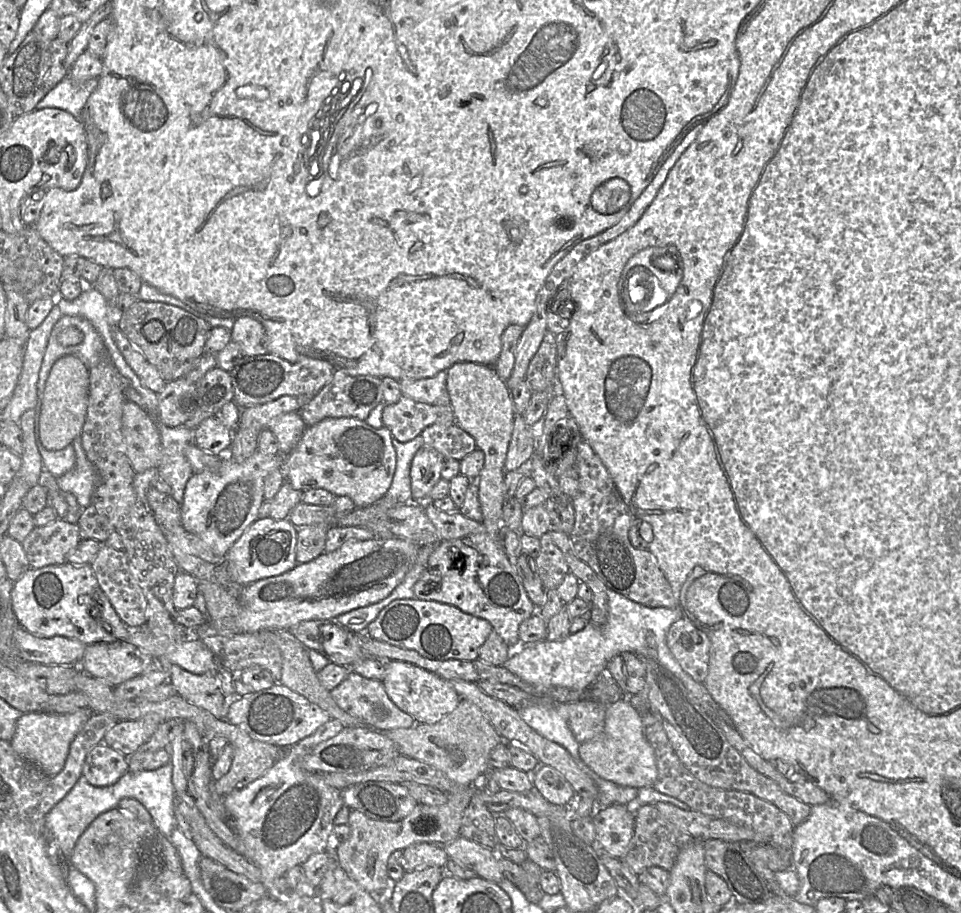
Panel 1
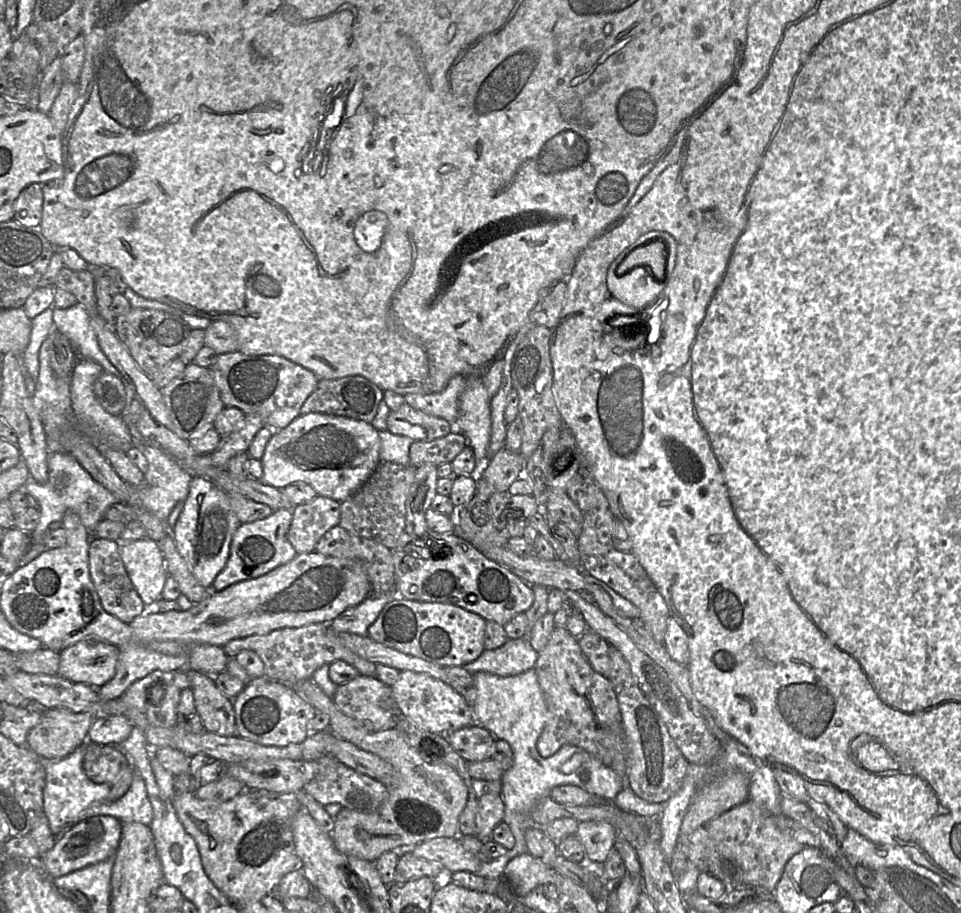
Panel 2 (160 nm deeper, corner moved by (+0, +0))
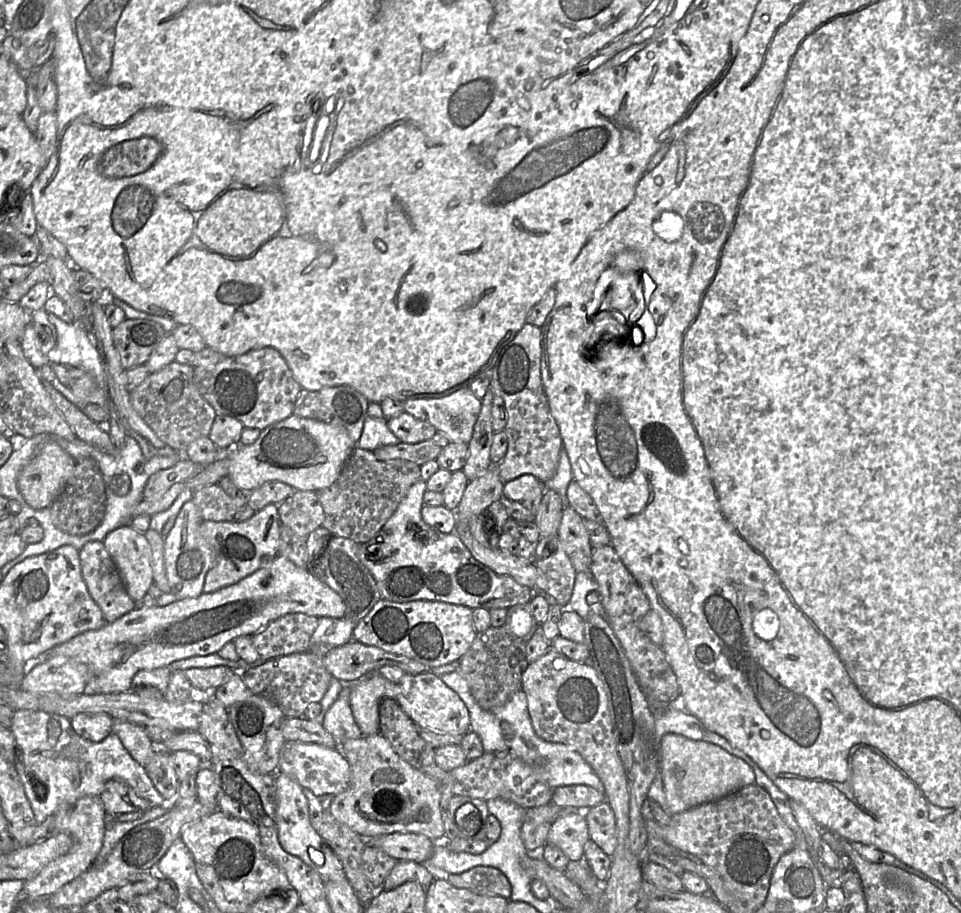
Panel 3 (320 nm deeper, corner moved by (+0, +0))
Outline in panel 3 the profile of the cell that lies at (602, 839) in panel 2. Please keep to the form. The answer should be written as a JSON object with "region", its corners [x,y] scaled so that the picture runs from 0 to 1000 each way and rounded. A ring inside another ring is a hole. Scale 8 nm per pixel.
{"region":[[[606,889],[591,892],[573,903],[569,924],[581,928],[594,944],[608,942],[608,927],[614,920]]]}

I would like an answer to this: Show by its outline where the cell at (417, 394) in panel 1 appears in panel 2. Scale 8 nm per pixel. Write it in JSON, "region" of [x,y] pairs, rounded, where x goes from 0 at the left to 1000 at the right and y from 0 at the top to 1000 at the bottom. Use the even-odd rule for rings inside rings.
{"region":[[[475,411],[469,414],[464,424],[455,430],[420,433],[421,440],[434,449],[458,457],[473,469],[477,459],[478,436],[484,426],[485,413]]]}

